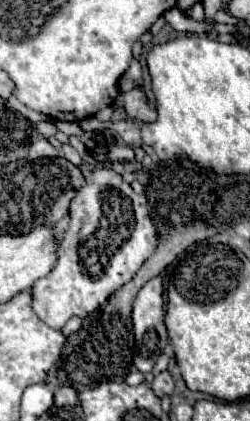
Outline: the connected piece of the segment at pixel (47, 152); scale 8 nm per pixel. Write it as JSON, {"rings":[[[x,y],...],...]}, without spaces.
{"rings":[[[38,138],[30,144],[28,148],[28,156],[34,160],[34,158],[56,158],[58,156],[58,150],[46,140],[46,138]]]}

